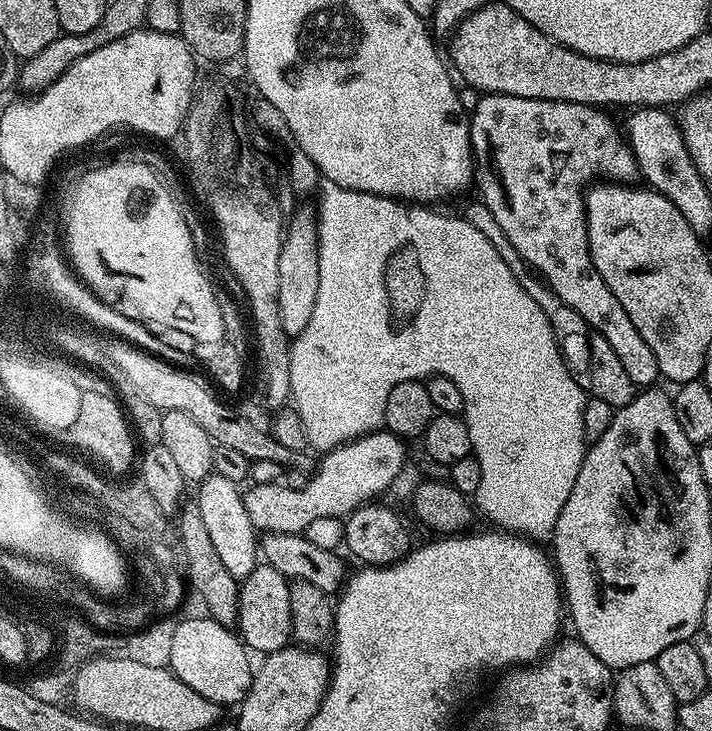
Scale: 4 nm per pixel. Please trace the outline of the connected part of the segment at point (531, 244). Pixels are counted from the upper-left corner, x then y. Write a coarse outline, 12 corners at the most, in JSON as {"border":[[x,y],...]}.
{"border":[[481,95],[474,184],[508,248],[602,334],[658,358],[588,249],[593,182],[636,159],[603,107]]}

